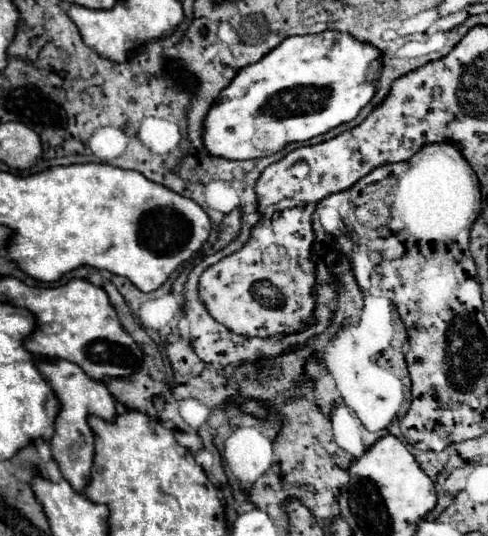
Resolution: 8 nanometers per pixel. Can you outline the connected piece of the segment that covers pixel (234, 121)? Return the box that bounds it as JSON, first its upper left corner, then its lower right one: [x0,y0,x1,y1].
[202,31,382,159]

